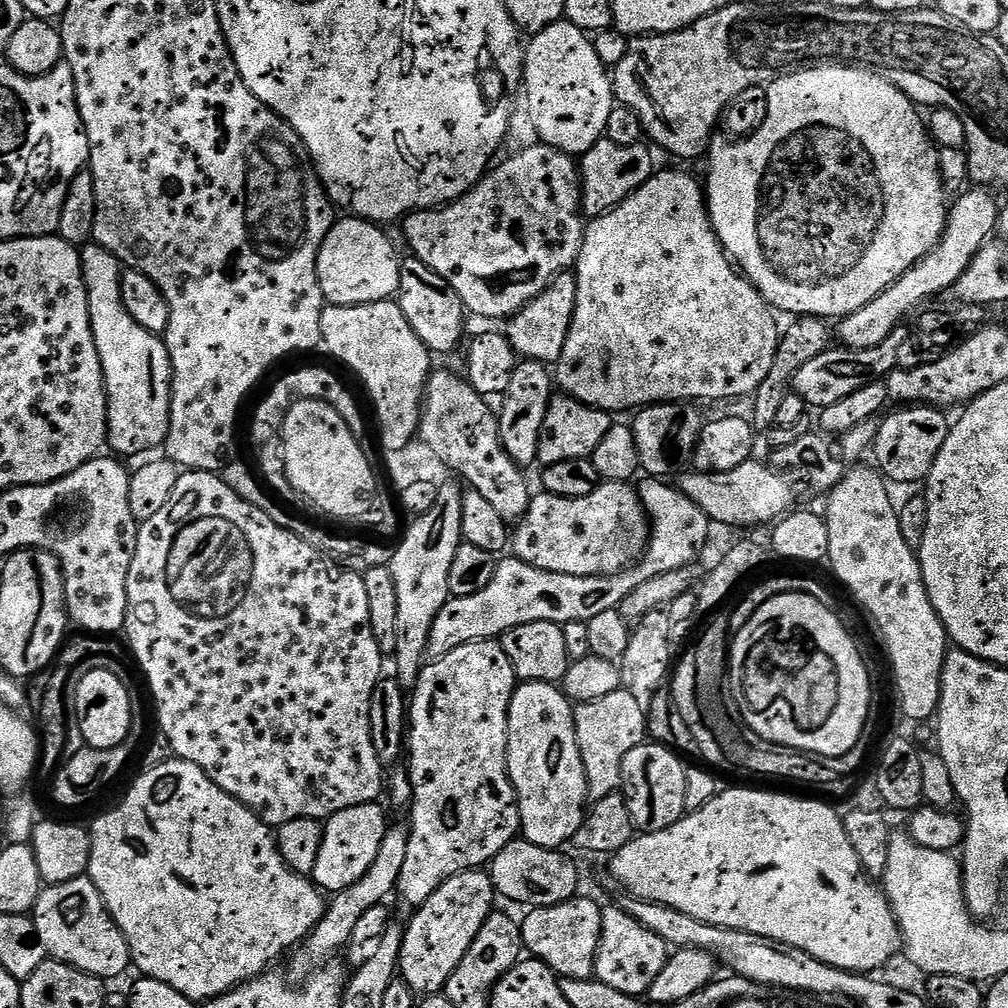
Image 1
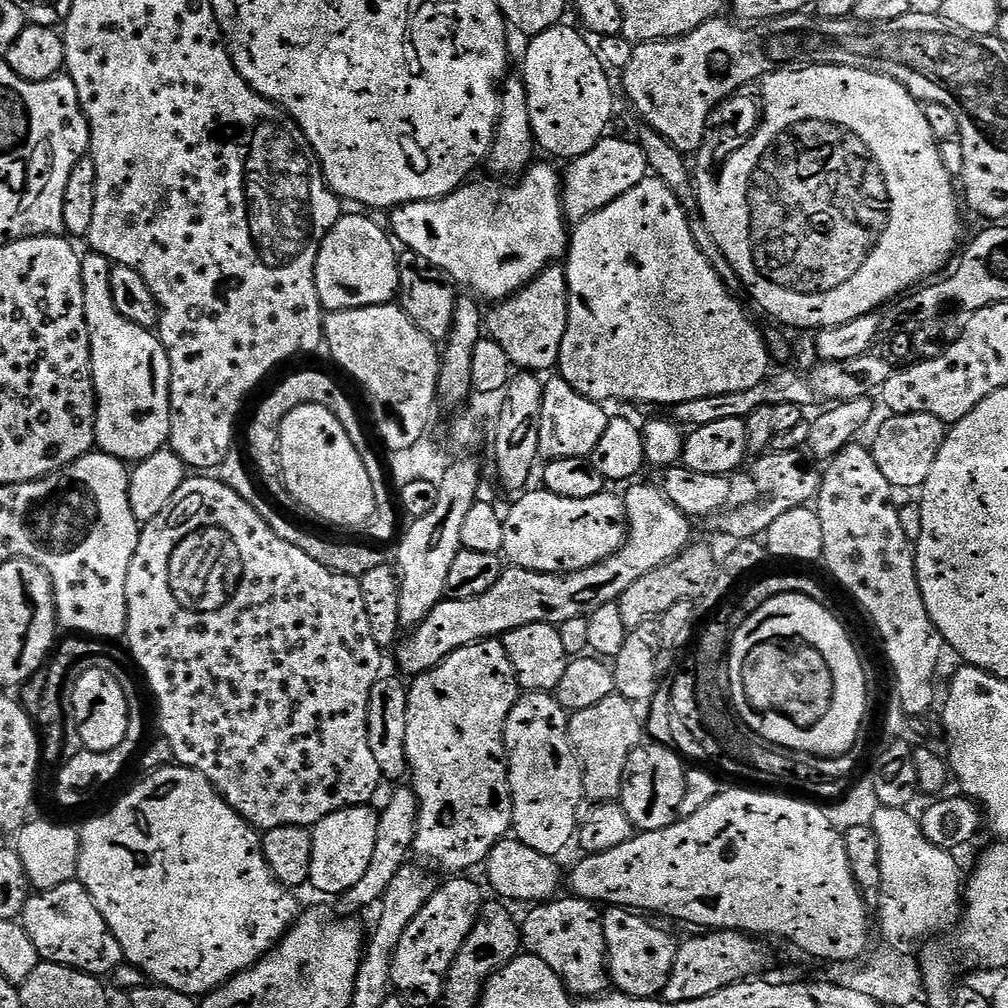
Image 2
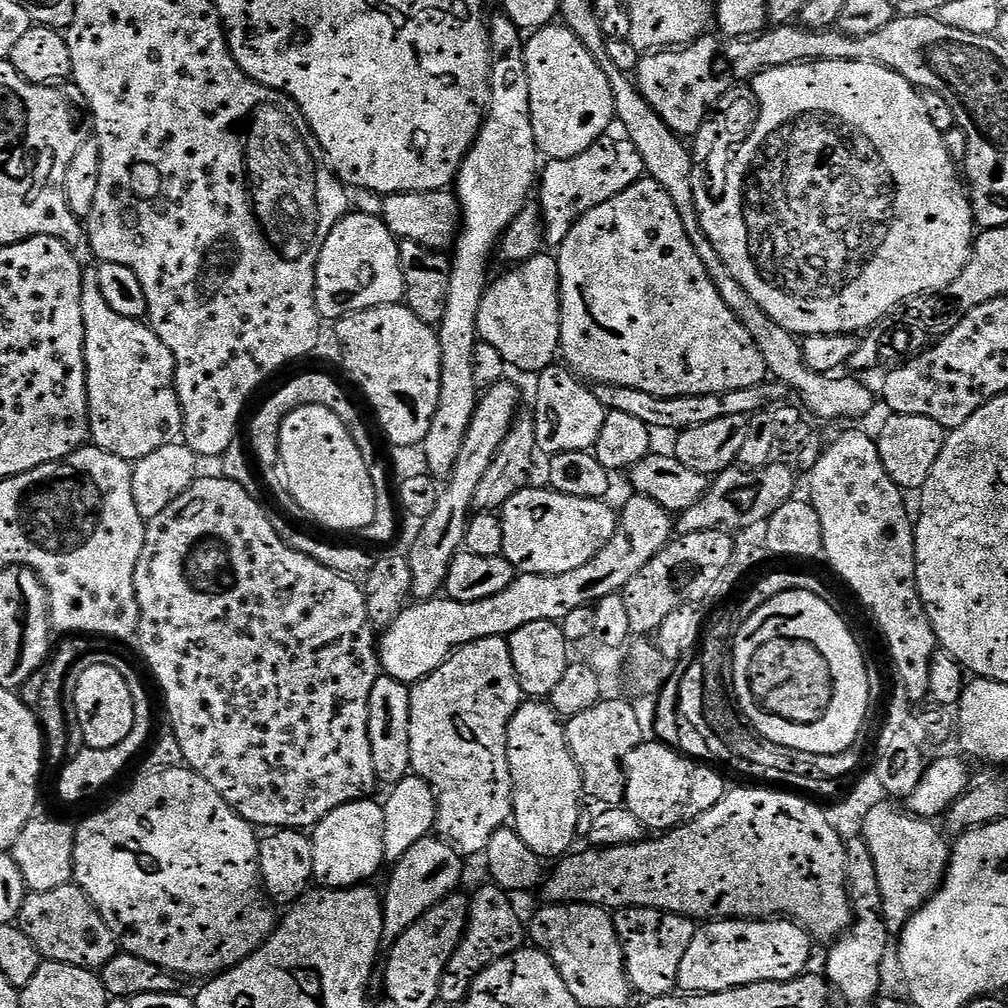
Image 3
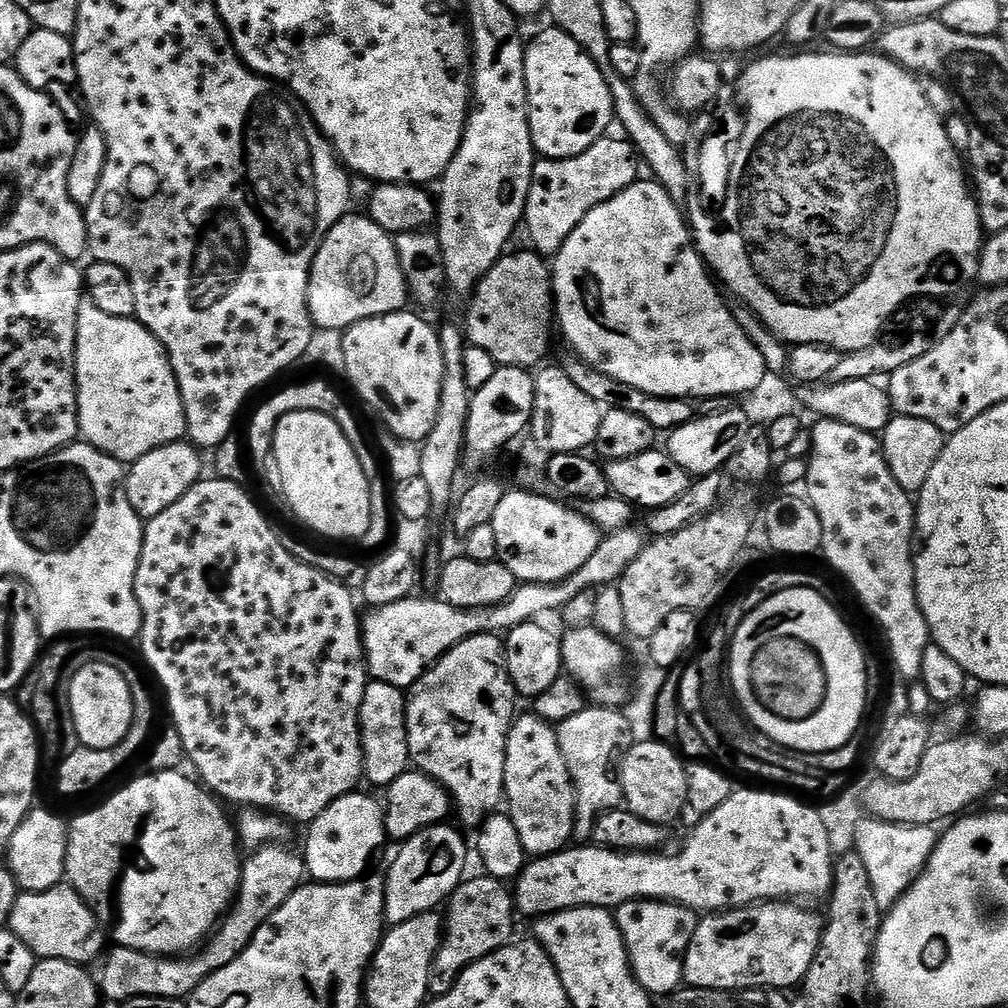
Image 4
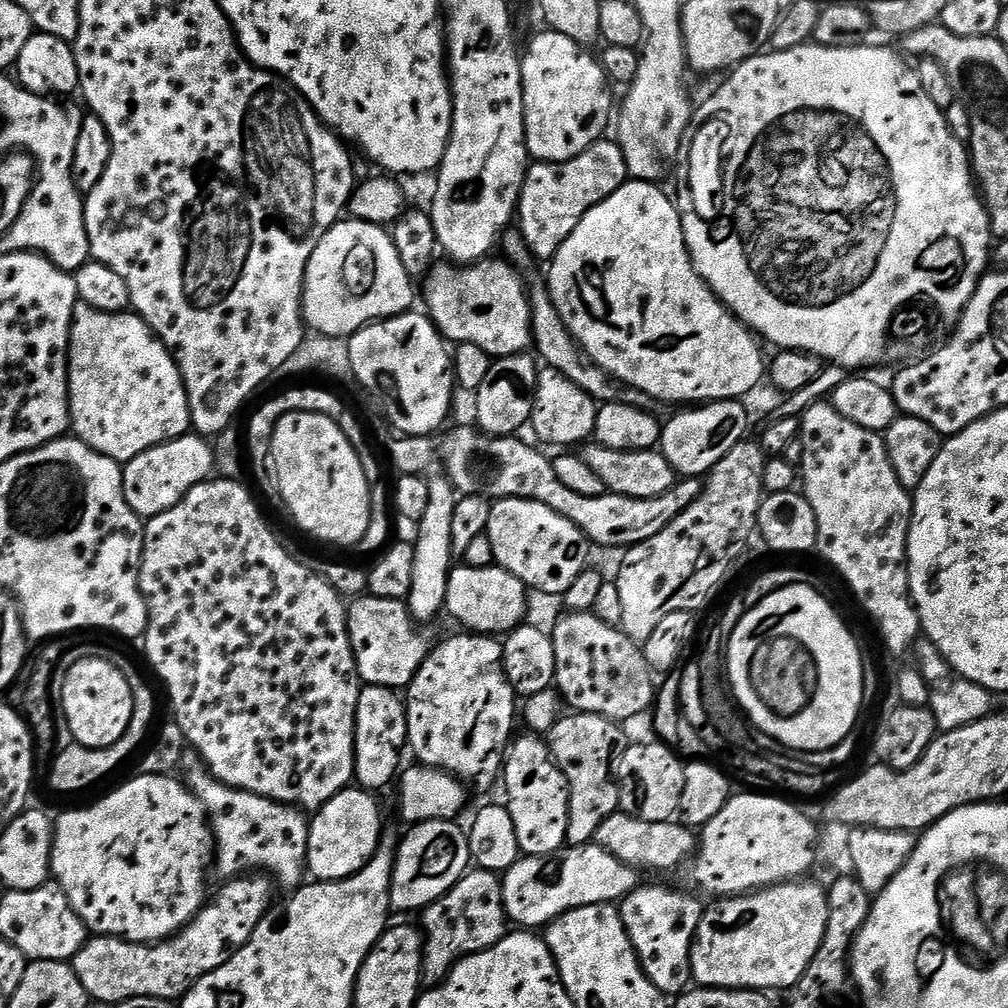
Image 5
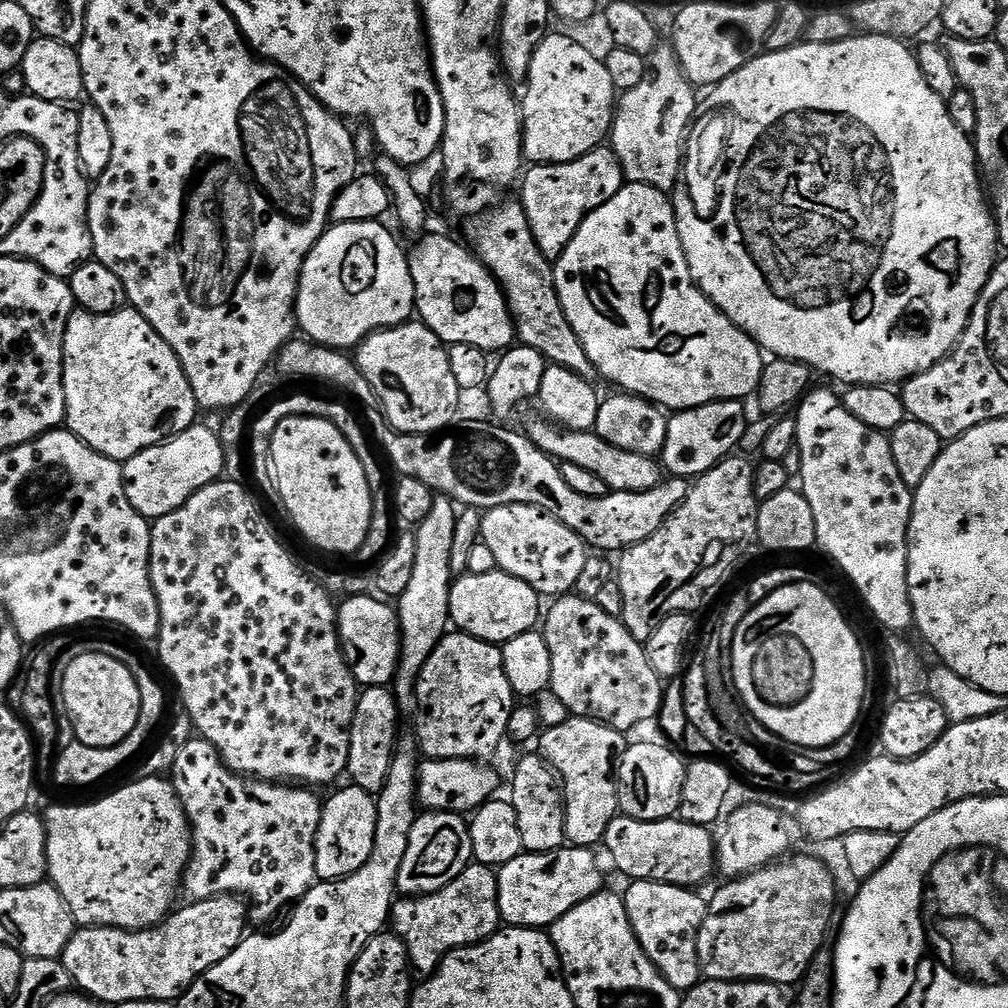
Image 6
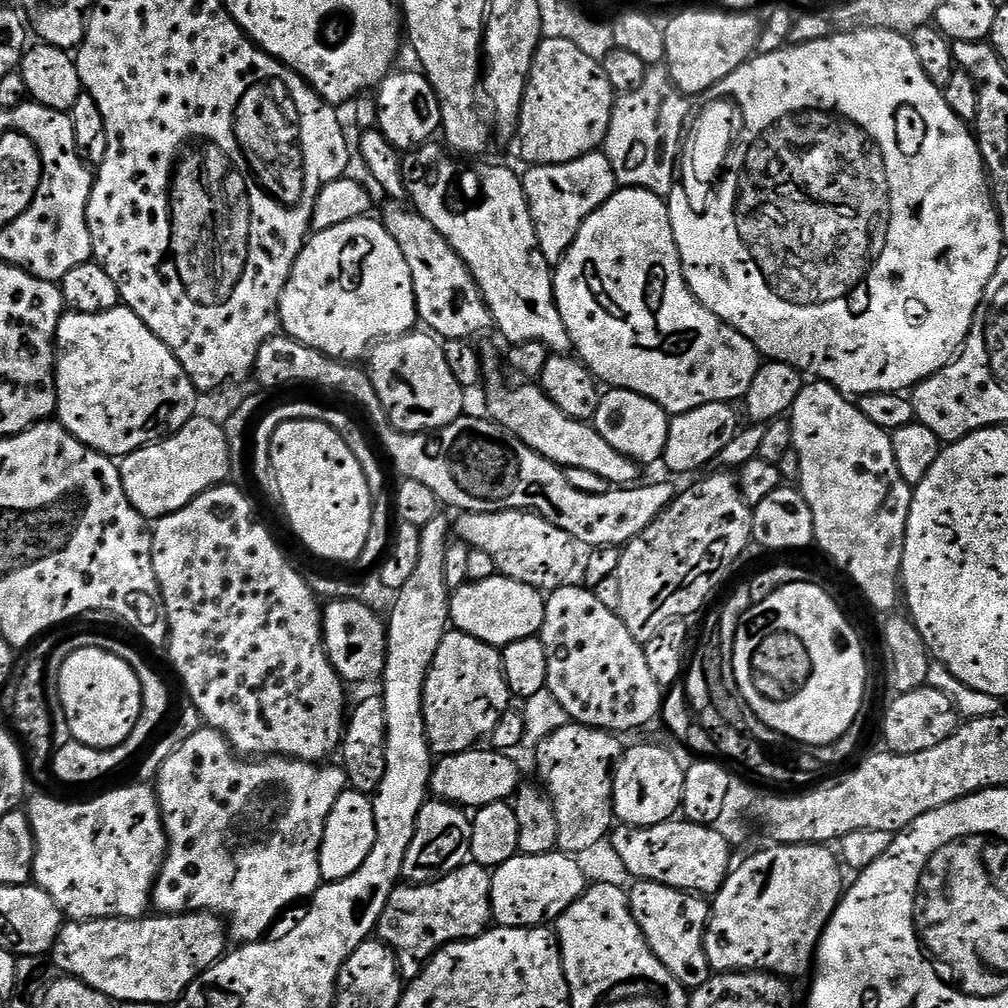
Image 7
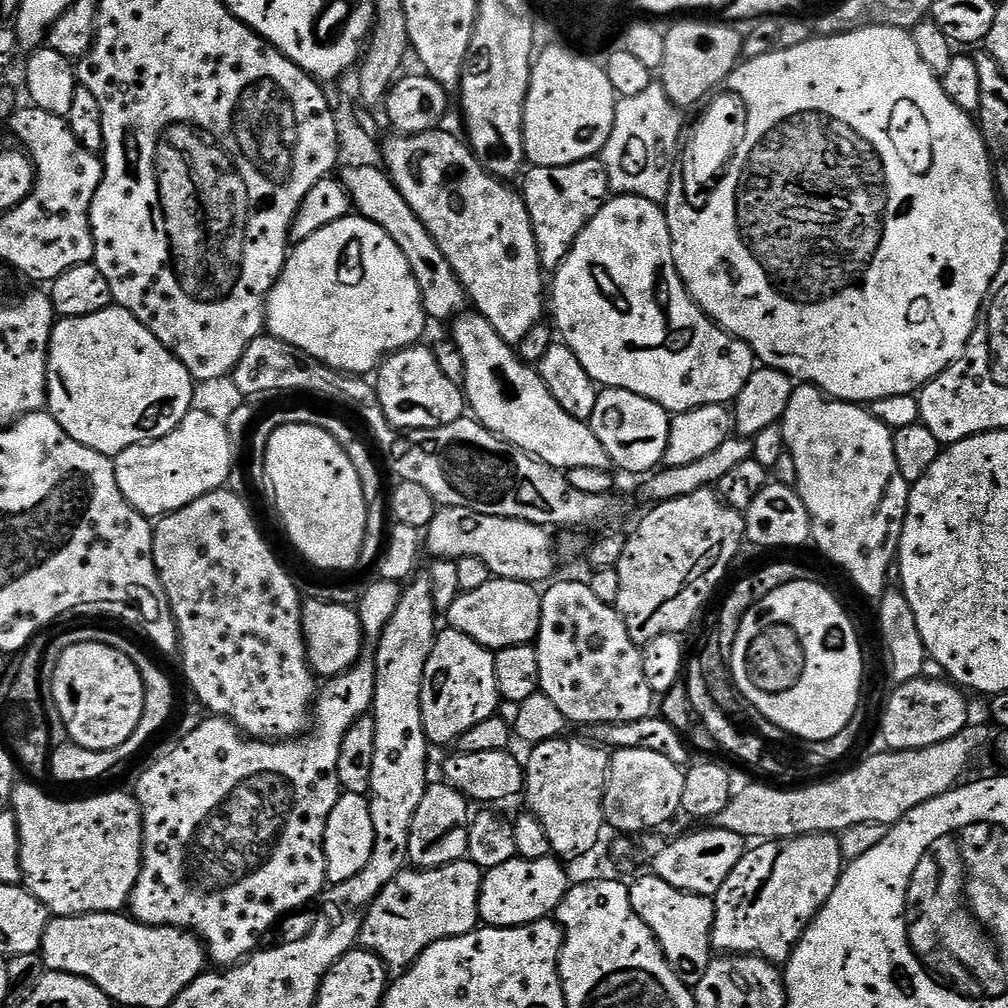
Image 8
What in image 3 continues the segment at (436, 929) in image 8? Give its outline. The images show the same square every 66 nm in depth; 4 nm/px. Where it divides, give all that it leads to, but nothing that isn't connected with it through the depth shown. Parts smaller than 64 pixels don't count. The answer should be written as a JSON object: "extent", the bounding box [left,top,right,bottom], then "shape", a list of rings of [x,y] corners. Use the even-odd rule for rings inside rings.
{"extent":[439,882,526,1006],"shape":[[[485,882],[472,900],[467,901],[468,912],[464,926],[464,934],[460,937],[460,944],[454,950],[450,962],[446,966],[440,979],[439,1003],[458,1006],[468,996],[468,990],[474,978],[484,968],[489,968],[496,960],[516,952],[525,943],[526,928],[520,925],[520,916],[512,905],[513,897],[503,888],[497,888],[491,882]]]}

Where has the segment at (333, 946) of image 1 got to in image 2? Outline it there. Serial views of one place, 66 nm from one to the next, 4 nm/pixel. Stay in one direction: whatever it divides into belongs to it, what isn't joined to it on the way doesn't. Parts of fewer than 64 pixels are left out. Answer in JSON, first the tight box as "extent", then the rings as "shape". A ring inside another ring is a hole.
{"extent":[338,786,420,914],"shape":[[[396,786],[392,792],[392,797],[388,800],[385,808],[379,809],[380,821],[378,822],[378,842],[374,844],[374,858],[370,858],[370,866],[366,866],[366,874],[358,878],[350,890],[346,890],[338,900],[338,903],[345,908],[345,913],[356,914],[359,908],[368,908],[379,905],[383,900],[390,882],[394,882],[394,874],[405,867],[404,860],[413,851],[416,842],[416,823],[420,818],[420,799],[416,797],[415,791],[411,787]]]}

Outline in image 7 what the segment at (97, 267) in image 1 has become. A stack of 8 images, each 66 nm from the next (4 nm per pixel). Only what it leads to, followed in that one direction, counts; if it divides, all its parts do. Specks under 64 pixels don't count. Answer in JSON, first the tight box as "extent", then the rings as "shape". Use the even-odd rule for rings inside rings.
{"extent":[56,306,197,458],"shape":[[[117,306],[98,314],[65,311],[56,331],[56,416],[76,440],[104,456],[123,458],[147,444],[174,435],[197,415],[196,387],[174,354],[128,308]]]}

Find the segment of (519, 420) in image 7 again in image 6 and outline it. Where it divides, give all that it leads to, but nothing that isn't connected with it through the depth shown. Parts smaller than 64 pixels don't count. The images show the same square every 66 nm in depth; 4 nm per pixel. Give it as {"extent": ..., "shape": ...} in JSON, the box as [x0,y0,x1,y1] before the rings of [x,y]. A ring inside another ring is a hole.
{"extent":[526,418,662,492],"shape":[[[539,418],[526,429],[526,435],[537,448],[557,462],[582,466],[582,470],[590,470],[590,474],[598,474],[602,482],[606,482],[609,490],[614,492],[646,492],[654,490],[662,479],[662,464],[659,459],[634,454],[614,446],[591,432],[569,432],[547,419]]]}

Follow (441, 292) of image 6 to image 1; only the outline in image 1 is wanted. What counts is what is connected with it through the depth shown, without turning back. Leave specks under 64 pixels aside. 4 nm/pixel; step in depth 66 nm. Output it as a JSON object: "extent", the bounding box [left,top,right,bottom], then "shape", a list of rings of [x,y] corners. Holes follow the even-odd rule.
{"extent":[506,271,576,366],"shape":[[[575,271],[561,272],[552,280],[552,284],[545,292],[538,294],[538,298],[534,298],[521,312],[513,314],[507,321],[506,335],[510,346],[514,346],[517,357],[555,366],[562,358],[566,338],[570,334],[576,298]]]}

